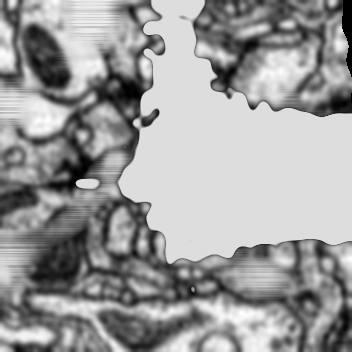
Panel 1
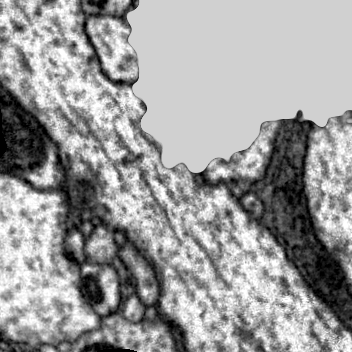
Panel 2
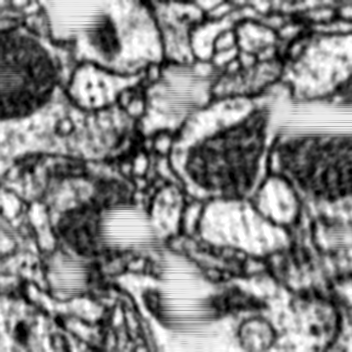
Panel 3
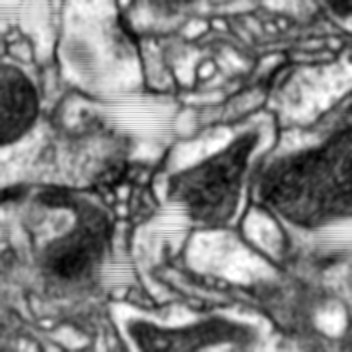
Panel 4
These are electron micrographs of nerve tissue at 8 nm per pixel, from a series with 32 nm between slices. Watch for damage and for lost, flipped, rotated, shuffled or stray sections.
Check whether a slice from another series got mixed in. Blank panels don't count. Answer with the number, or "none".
2

